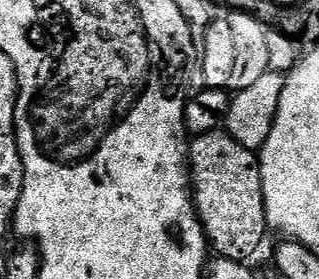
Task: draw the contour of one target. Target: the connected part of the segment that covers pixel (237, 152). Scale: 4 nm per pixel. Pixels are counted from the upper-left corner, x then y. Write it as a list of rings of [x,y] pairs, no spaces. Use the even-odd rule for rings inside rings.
[[[218,130],[192,137],[187,148],[187,167],[191,177],[191,195],[197,216],[205,231],[206,241],[218,256],[226,256],[242,262],[252,261],[252,256],[261,248],[267,233],[265,218],[265,187],[261,181],[261,161],[251,148],[239,146],[228,131]]]

